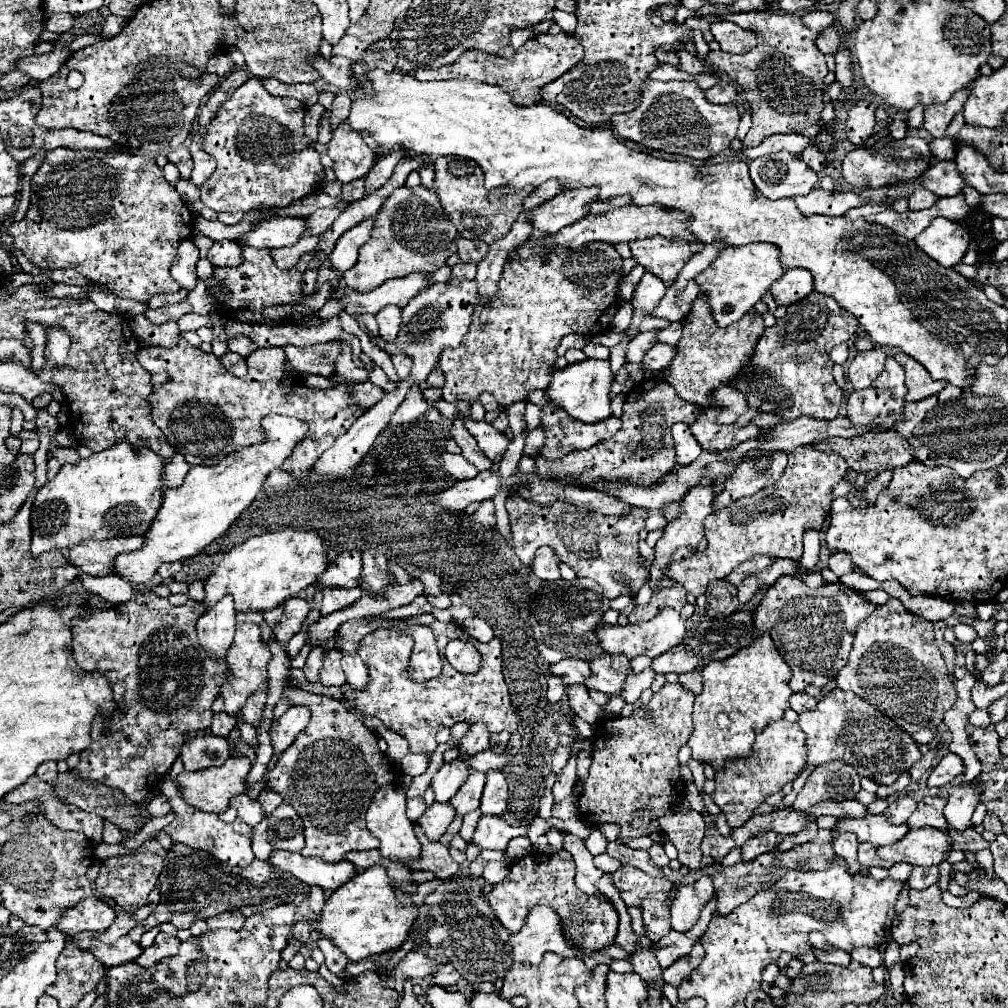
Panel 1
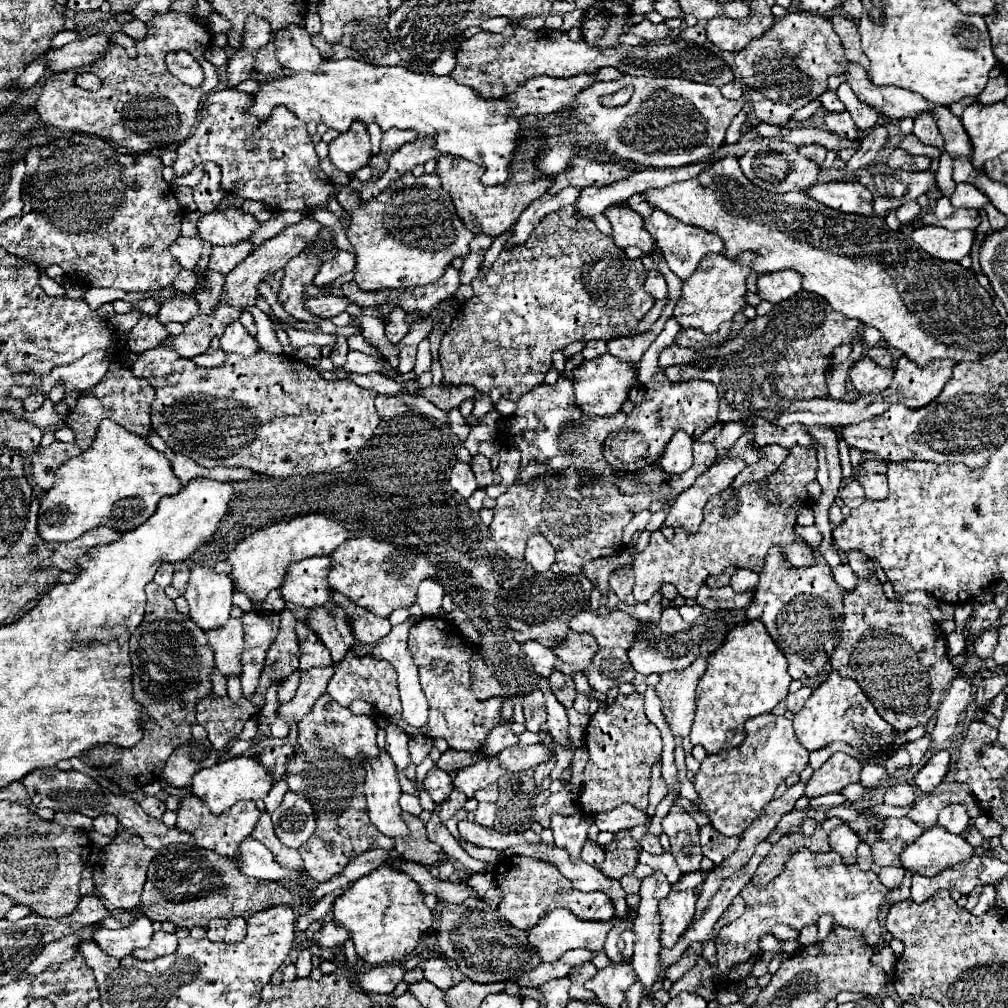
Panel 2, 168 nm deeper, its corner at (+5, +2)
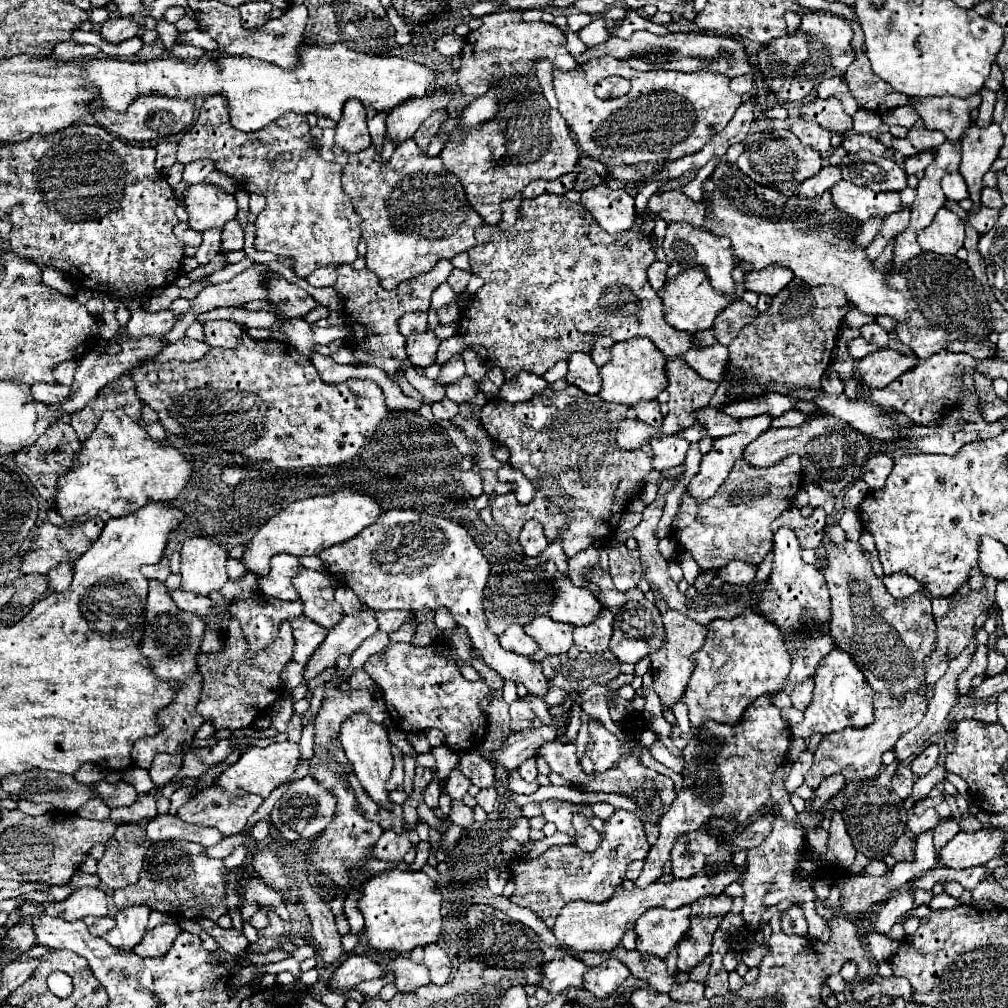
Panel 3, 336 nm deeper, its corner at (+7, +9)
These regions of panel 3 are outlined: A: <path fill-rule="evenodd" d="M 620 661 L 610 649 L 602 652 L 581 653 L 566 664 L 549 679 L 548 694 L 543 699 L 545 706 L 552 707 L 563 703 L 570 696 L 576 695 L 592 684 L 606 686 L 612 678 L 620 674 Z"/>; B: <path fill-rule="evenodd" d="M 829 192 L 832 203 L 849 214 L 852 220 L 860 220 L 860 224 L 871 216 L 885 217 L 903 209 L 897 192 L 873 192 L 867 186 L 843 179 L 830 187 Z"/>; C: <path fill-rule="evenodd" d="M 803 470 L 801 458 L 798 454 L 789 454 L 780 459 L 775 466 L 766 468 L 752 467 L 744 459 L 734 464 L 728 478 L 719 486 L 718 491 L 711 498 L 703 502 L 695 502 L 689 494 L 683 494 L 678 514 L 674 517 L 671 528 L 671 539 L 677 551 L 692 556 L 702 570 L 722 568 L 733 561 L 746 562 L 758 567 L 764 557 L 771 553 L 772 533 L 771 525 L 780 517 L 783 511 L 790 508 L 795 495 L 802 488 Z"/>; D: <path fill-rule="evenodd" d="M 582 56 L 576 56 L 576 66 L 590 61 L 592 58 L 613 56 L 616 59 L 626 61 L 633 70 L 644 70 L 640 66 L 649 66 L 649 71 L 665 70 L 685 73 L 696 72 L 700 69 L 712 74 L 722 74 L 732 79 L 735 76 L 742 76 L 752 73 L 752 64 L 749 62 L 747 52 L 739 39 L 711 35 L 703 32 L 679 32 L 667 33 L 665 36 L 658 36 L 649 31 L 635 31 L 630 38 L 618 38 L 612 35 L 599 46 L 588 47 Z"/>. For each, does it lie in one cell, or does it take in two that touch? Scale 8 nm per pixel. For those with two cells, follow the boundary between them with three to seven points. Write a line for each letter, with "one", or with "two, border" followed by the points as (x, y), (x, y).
A: one
B: one
C: one
D: one

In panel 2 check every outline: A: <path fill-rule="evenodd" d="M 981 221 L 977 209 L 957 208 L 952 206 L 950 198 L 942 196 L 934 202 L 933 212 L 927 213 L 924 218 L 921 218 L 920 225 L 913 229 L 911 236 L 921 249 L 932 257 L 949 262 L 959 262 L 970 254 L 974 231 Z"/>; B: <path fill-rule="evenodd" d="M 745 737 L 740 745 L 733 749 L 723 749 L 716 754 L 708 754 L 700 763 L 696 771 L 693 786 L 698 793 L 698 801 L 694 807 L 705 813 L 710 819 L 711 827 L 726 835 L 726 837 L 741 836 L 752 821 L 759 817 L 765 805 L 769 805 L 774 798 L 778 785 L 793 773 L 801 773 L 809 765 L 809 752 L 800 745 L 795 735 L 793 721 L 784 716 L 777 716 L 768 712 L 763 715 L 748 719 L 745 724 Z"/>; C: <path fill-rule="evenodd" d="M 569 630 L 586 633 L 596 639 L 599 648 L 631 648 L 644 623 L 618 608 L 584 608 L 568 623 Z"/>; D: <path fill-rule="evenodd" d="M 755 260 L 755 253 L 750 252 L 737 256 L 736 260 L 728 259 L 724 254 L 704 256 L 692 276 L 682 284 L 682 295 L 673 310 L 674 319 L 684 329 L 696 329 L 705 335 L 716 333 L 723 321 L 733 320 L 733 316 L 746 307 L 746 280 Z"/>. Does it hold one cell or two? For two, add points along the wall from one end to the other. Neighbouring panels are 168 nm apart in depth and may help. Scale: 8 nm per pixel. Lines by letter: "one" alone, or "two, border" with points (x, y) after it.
A: two, border (920, 225), (924, 223), (936, 224), (950, 230), (969, 228), (973, 232)
B: one
C: one
D: one

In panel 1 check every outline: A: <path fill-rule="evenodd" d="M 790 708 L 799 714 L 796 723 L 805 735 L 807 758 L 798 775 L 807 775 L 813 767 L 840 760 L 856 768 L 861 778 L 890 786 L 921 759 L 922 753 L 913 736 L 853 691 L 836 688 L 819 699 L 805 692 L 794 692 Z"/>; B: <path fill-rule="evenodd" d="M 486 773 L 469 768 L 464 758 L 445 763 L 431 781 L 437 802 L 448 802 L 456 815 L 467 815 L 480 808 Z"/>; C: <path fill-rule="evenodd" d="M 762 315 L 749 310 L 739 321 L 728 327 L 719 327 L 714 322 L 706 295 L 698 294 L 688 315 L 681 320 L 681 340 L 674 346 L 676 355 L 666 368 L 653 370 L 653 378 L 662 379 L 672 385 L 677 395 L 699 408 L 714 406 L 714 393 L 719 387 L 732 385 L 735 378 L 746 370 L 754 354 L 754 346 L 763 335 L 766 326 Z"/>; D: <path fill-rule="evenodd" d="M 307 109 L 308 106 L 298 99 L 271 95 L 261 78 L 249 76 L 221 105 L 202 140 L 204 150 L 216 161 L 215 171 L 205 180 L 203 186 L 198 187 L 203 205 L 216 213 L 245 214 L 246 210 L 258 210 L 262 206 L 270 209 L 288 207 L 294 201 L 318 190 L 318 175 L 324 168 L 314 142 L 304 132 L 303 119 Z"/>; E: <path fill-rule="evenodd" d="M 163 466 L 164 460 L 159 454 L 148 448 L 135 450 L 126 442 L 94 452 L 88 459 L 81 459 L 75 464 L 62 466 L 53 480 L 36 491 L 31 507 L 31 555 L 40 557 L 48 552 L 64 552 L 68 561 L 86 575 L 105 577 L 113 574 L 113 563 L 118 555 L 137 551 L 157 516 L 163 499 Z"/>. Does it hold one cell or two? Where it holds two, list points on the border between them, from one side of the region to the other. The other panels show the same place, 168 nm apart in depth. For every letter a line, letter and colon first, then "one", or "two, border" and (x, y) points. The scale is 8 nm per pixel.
A: two, border (819, 699), (812, 710), (805, 710), (799, 714)
B: two, border (469, 768), (466, 779), (448, 802)
C: one
D: one
E: two, border (143, 536), (118, 535), (101, 539), (86, 538), (76, 543), (66, 554)

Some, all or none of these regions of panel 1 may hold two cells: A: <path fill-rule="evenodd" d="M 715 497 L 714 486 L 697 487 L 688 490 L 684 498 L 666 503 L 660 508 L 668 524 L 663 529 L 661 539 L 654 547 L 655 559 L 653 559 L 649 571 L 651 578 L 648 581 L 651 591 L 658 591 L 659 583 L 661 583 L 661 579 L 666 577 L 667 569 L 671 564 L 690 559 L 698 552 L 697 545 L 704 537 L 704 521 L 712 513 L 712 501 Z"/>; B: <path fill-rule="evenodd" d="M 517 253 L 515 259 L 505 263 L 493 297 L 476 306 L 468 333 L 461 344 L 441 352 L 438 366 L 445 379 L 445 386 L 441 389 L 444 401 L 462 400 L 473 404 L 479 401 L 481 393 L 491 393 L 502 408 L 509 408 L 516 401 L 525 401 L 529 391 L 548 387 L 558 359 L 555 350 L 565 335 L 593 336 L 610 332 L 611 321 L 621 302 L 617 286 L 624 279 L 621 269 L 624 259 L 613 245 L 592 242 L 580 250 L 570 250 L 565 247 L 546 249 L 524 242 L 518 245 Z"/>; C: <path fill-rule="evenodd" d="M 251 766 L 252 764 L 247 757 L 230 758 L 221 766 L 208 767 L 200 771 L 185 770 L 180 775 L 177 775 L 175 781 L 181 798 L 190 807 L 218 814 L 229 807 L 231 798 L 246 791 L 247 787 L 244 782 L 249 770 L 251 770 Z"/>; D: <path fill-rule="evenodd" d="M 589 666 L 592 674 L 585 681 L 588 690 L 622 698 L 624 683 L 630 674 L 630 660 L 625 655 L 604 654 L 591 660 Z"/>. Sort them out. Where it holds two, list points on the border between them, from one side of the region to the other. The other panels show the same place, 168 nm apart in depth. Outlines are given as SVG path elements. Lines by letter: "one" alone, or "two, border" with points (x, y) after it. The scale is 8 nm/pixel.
A: two, border (683, 498), (681, 512), (668, 523)
B: one
C: one
D: one

